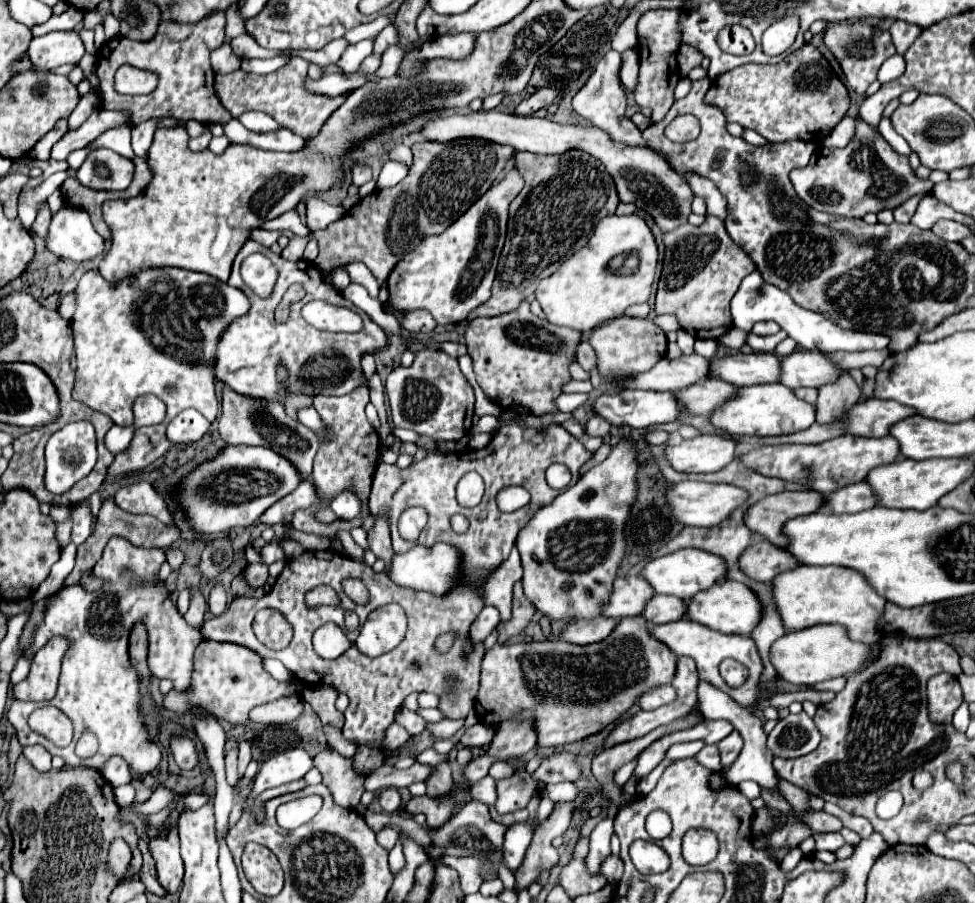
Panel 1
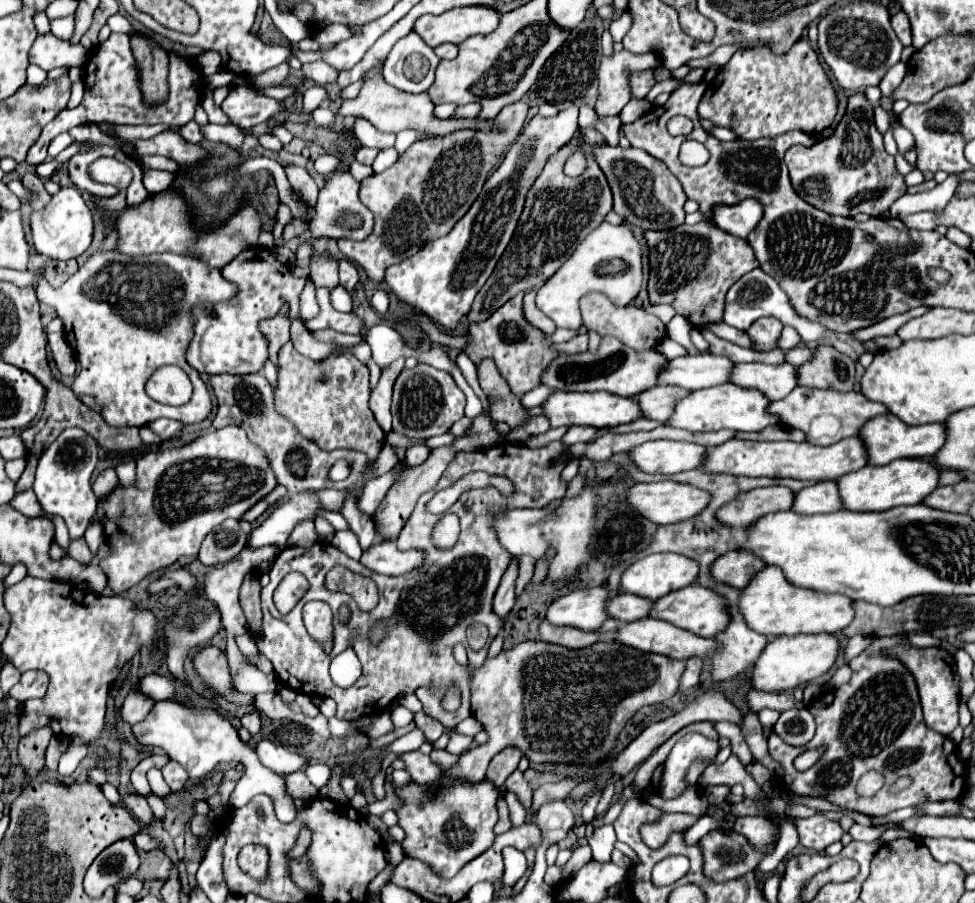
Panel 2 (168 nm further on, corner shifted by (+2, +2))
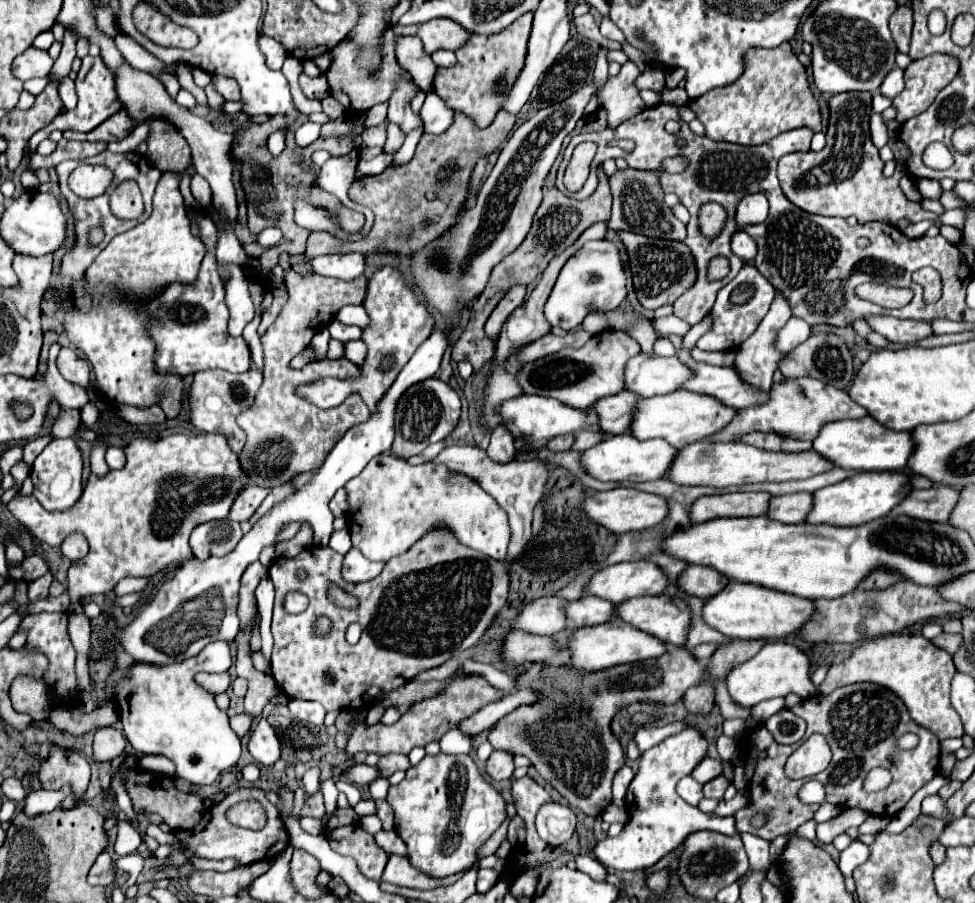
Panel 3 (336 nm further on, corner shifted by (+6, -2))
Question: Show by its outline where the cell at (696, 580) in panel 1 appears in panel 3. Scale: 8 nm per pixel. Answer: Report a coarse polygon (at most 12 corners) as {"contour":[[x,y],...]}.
{"contour":[[650,561],[598,571],[588,591],[610,603],[662,595],[668,575]]}

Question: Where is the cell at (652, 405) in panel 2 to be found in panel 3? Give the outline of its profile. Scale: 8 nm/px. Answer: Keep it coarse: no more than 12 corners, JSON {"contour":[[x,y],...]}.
{"contour":[[634,391],[604,397],[592,409],[606,435],[628,433],[638,397]]}

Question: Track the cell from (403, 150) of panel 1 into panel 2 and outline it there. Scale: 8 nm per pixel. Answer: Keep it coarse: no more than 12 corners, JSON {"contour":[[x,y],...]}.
{"contour":[[356,117],[354,133],[362,145],[388,149],[396,135],[376,131],[368,119]]}

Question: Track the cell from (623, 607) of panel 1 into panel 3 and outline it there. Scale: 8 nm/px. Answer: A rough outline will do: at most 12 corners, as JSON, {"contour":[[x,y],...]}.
{"contour":[[564,597],[524,607],[514,629],[554,635],[566,629]]}

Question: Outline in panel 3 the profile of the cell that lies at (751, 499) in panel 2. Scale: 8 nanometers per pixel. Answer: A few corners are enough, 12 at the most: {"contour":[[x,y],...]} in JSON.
{"contour":[[768,493],[702,497],[690,519],[758,517],[768,513]]}

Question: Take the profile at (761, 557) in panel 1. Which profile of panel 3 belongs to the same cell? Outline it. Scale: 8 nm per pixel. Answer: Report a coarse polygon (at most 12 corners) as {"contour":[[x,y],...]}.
{"contour":[[696,567],[678,581],[688,595],[702,599],[720,593],[728,585],[712,567]]}

